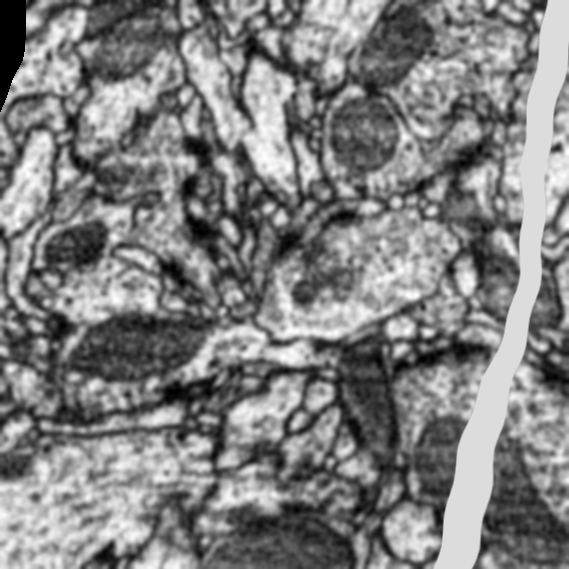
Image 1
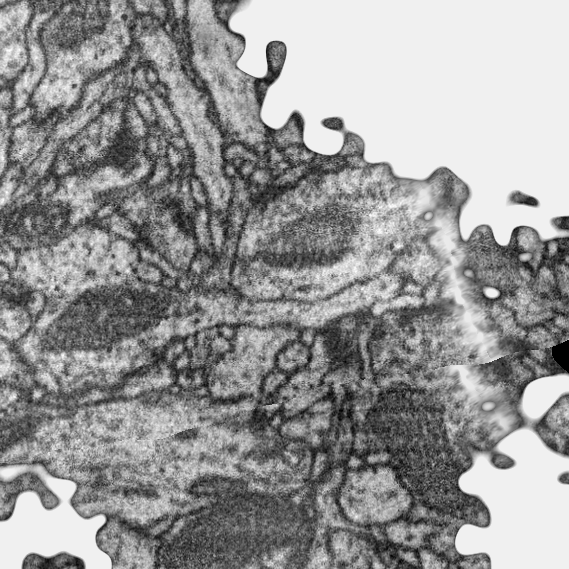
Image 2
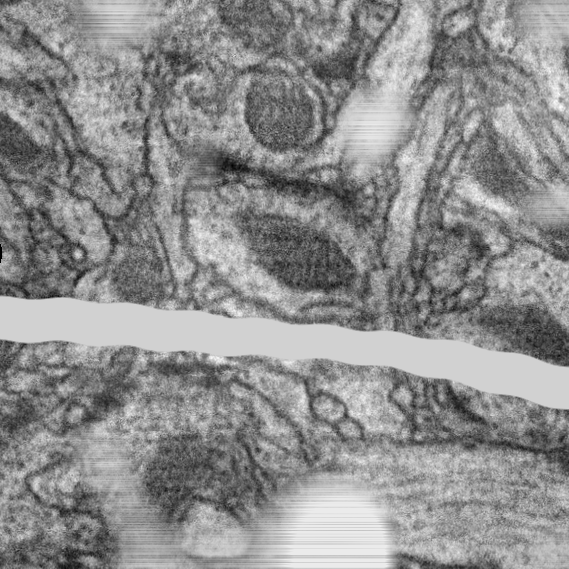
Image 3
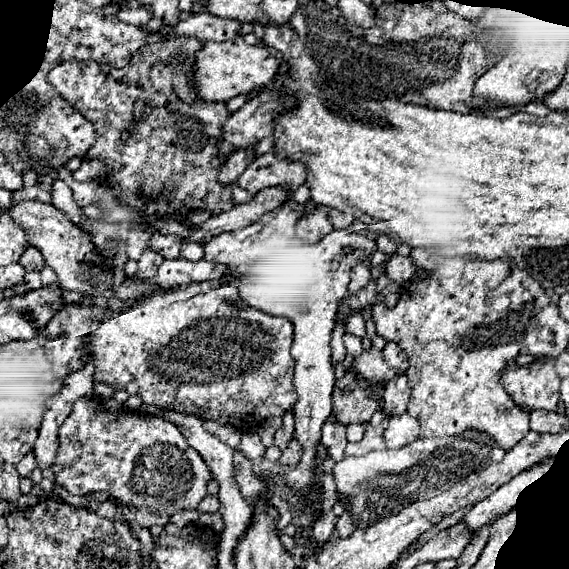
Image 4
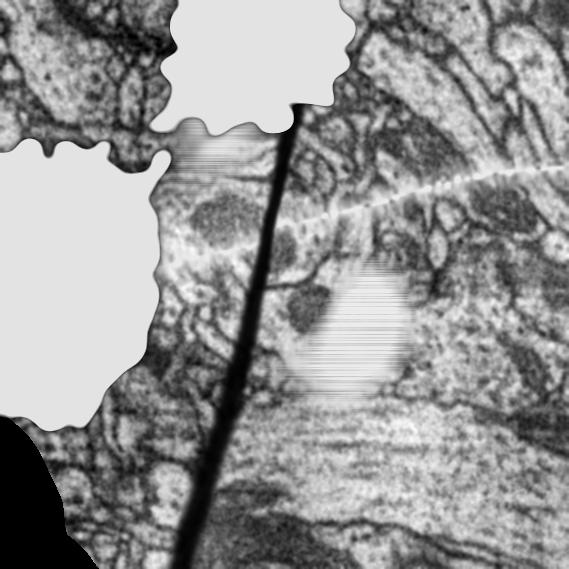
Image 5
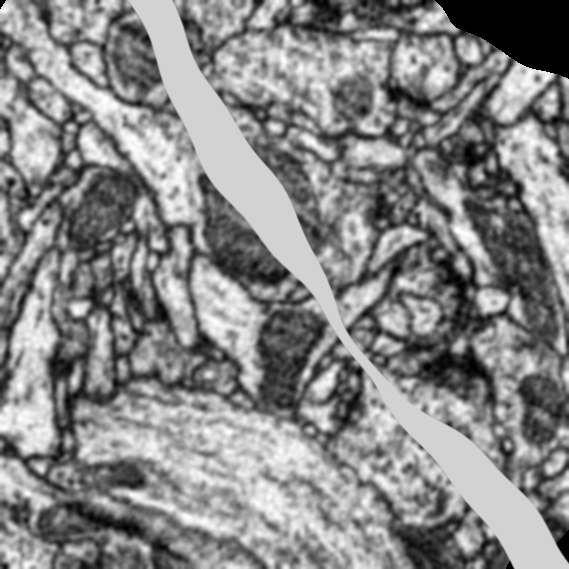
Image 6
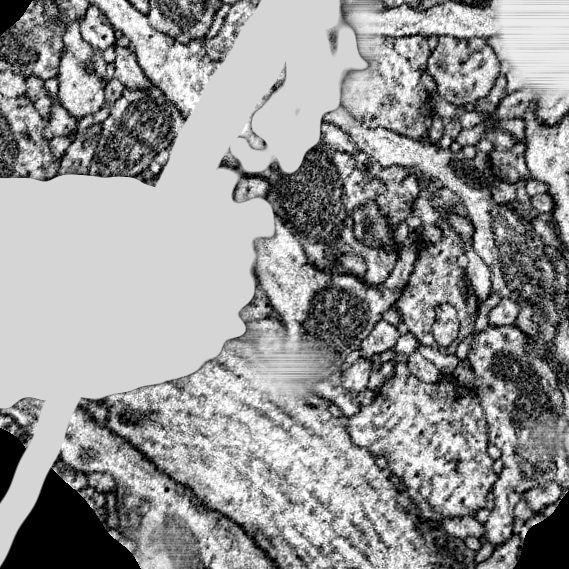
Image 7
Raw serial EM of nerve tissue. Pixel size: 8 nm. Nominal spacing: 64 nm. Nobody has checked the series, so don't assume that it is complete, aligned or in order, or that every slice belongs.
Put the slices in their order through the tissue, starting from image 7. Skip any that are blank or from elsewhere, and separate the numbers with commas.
7, 6, 5, 4, 3, 2, 1

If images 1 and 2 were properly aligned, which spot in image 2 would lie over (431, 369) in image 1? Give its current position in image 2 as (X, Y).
(409, 326)

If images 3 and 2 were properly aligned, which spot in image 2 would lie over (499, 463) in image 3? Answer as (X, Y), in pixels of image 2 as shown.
(124, 418)

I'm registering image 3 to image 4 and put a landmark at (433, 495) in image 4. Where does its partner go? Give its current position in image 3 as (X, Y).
(542, 185)

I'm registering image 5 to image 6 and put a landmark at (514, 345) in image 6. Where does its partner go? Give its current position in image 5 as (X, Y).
(493, 243)

